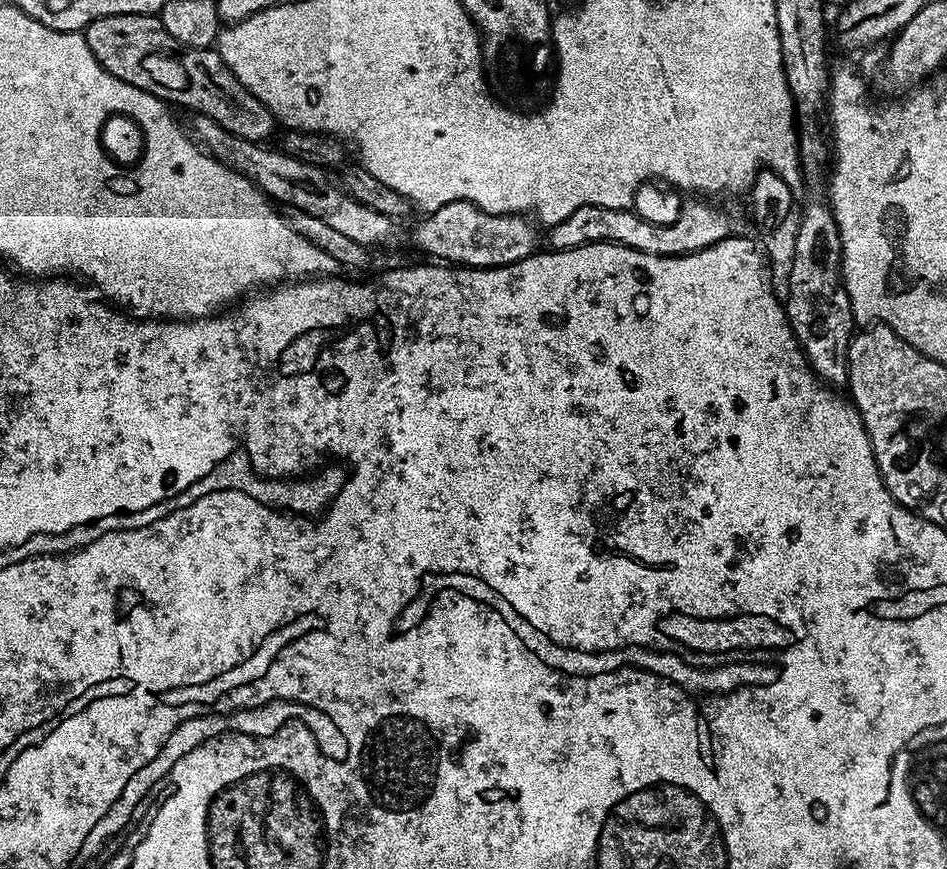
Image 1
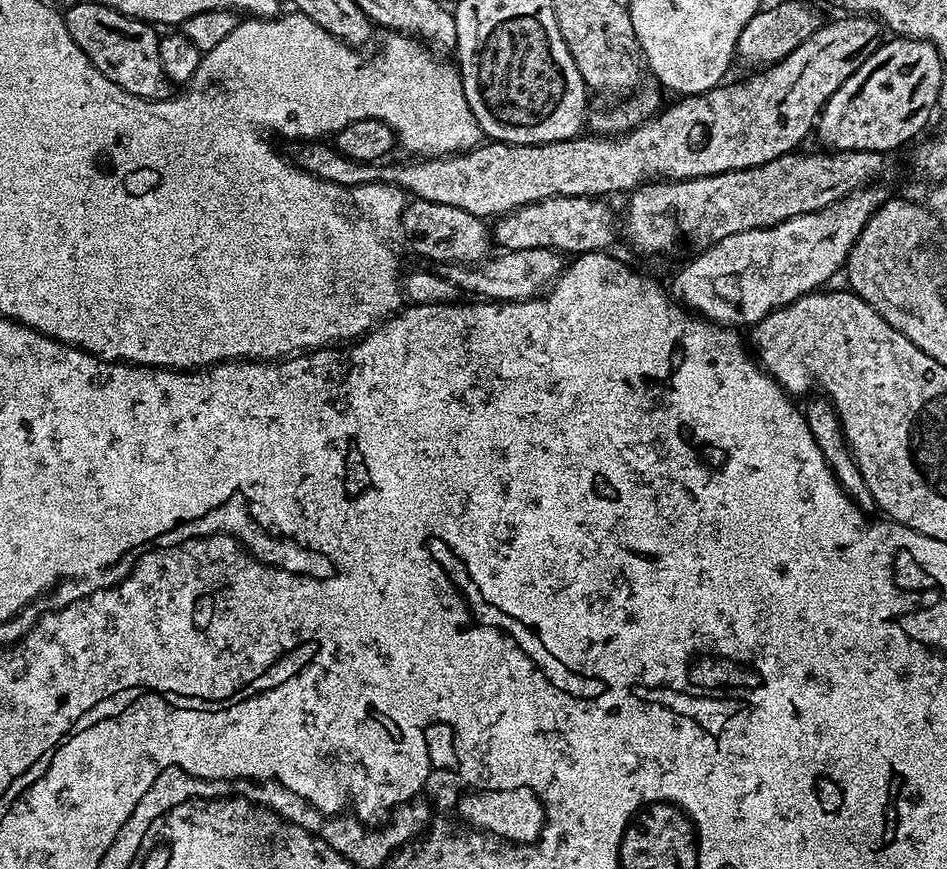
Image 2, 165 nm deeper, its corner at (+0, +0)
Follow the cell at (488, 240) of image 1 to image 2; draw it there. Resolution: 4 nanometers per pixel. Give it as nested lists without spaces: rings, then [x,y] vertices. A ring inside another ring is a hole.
[[[555,196],[542,202],[527,204],[512,212],[505,212],[491,225],[490,235],[501,249],[514,250],[554,250],[575,258],[584,252],[602,252],[611,249],[611,244],[618,240],[618,216],[612,213],[609,201],[595,196]]]

